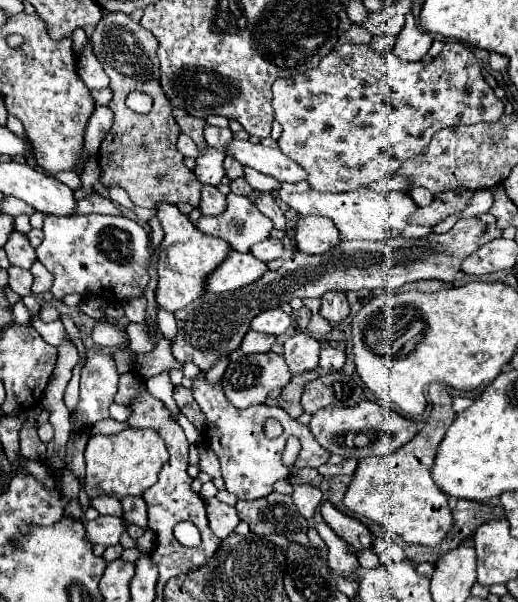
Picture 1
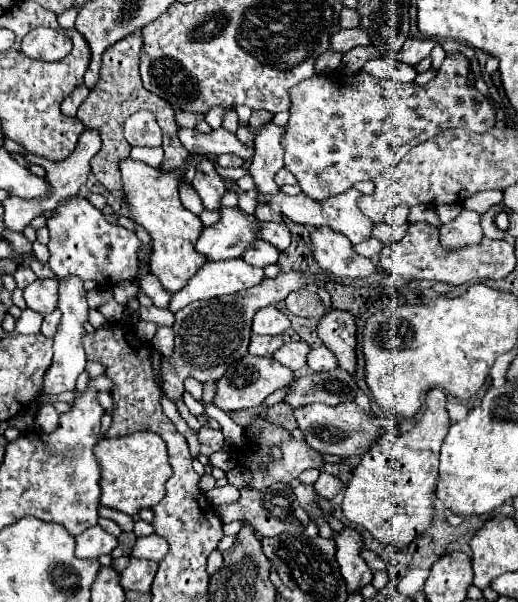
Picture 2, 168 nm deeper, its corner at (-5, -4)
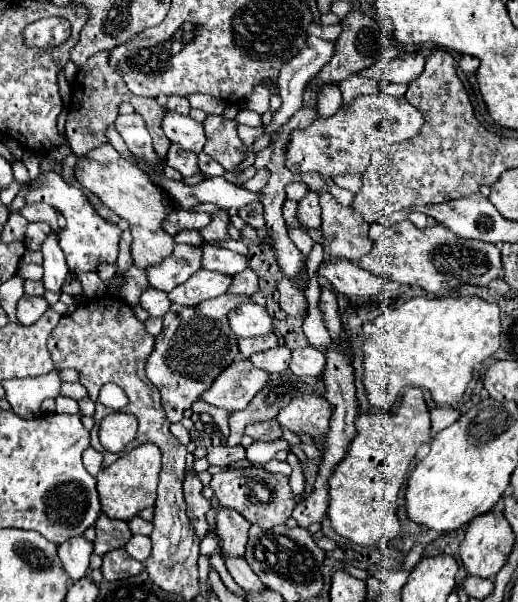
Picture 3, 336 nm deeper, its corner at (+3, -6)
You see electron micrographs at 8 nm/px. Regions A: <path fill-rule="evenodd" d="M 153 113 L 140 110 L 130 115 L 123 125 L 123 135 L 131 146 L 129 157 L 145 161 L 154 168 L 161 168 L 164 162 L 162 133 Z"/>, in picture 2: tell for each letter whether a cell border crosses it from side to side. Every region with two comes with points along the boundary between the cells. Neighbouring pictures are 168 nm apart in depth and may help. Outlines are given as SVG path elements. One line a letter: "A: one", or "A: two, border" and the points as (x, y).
A: two, border (131, 146), (146, 145), (160, 146)

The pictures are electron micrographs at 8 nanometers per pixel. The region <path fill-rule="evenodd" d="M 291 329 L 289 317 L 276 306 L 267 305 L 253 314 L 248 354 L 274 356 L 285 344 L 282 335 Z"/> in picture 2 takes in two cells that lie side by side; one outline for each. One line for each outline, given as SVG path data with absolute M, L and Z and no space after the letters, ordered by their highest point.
M267 305L253 314L251 331L255 335L281 336L291 329L289 317L276 306Z
M251 334L248 354L254 356L274 356L285 342L281 336L264 336Z

